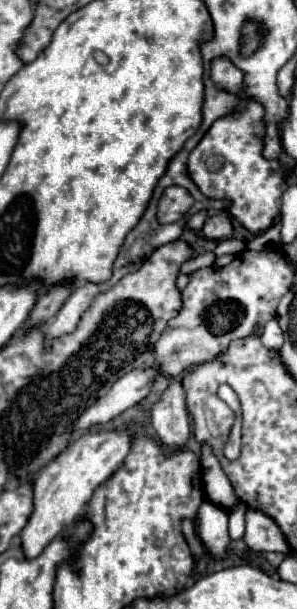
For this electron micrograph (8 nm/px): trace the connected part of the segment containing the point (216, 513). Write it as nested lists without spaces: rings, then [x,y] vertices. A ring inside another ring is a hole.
[[[204,500],[198,508],[196,524],[198,524],[198,532],[204,540],[204,544],[208,546],[208,550],[216,558],[224,558],[226,546],[230,542],[230,538],[228,538],[228,512],[222,506],[218,506],[210,500]]]

